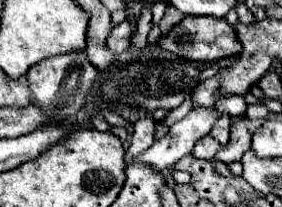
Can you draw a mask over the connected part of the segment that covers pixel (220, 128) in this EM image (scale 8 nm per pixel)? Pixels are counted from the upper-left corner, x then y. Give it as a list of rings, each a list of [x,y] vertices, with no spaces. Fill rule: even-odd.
[[[222,115],[222,117],[216,121],[216,125],[212,127],[210,135],[212,135],[214,139],[218,139],[220,145],[226,145],[226,143],[228,143],[228,137],[230,137],[230,117],[228,117],[228,115]]]

